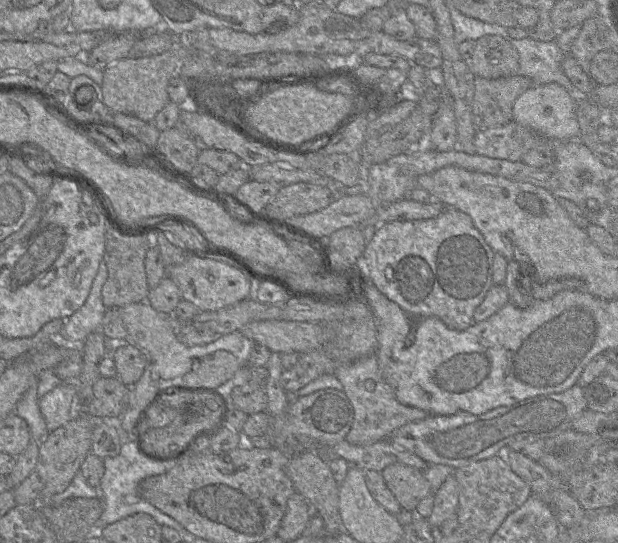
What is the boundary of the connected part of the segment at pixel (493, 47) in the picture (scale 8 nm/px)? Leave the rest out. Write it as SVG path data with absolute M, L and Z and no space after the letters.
M484 35L474 43L467 65L475 77L497 79L518 75L519 52L499 35Z

